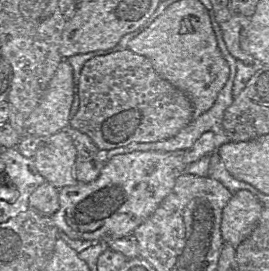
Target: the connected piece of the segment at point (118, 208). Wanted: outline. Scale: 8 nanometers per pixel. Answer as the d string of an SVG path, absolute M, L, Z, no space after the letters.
M133 151L108 159L97 179L59 189L60 207L51 219L72 239L107 242L132 235L174 187L178 173L170 165L170 153Z

